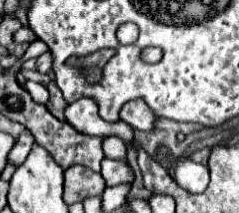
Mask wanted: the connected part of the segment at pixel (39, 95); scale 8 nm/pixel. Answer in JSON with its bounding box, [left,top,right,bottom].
[24,81,49,104]

